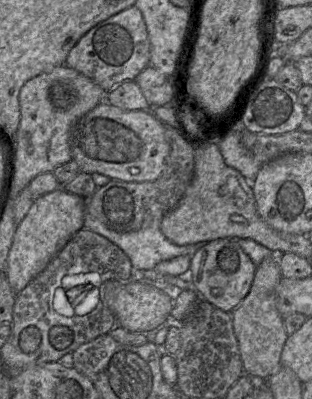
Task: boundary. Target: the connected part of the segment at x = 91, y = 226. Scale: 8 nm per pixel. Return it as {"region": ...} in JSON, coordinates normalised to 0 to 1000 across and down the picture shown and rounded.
{"region":[[[279,529],[266,571],[311,584],[378,617],[413,647],[426,674],[490,674],[513,657],[619,637],[657,609],[564,614],[545,607],[510,569],[471,569],[420,581],[375,581]]]}

